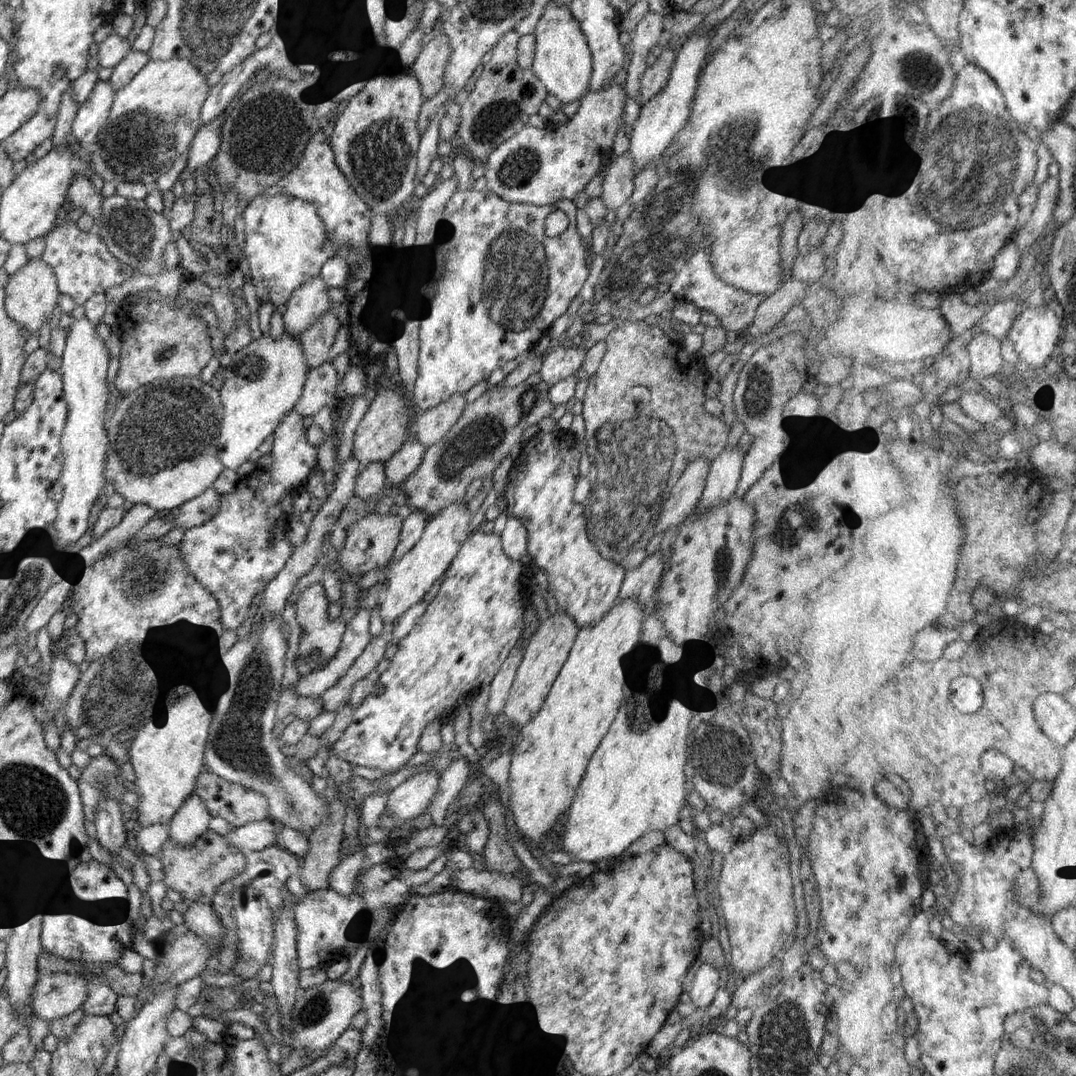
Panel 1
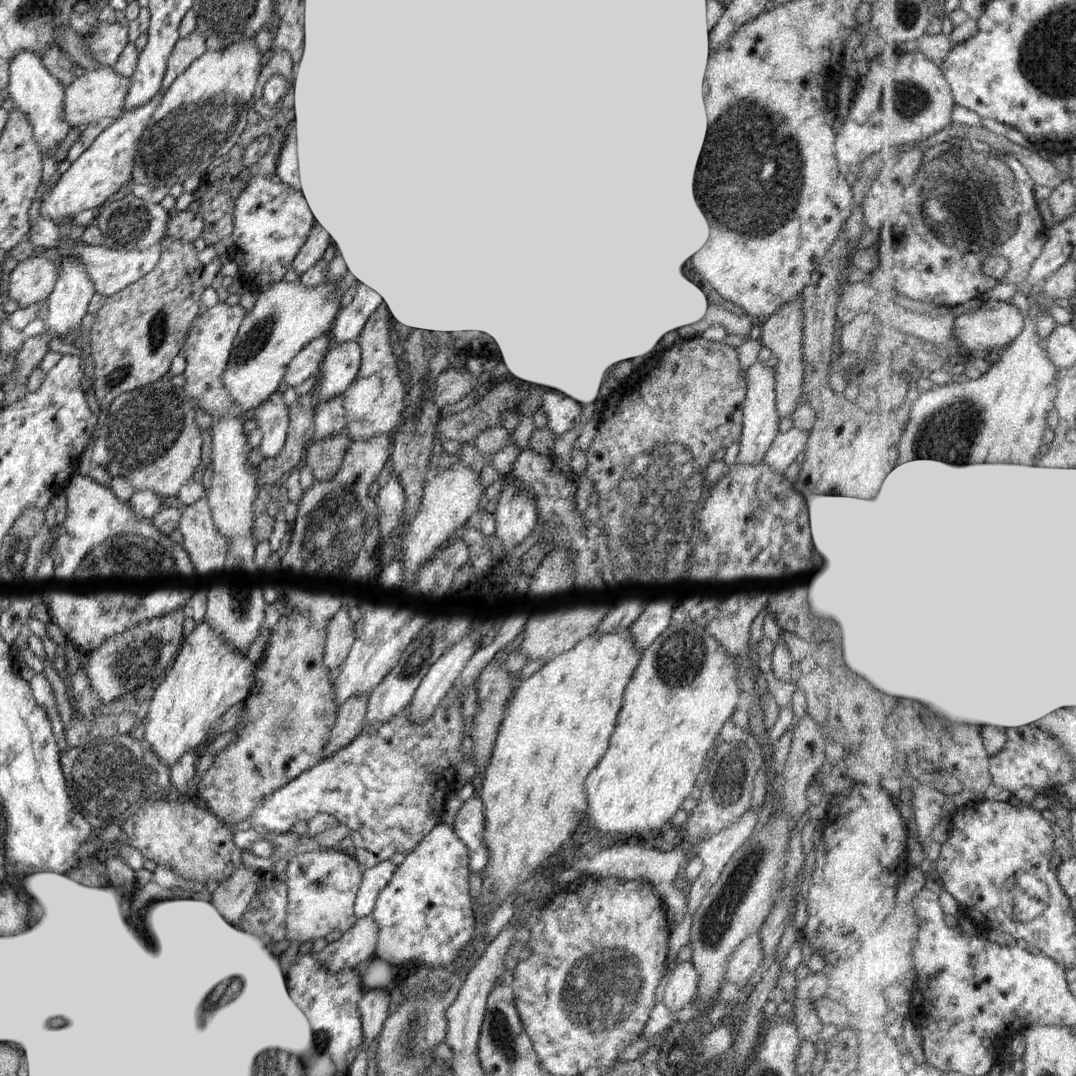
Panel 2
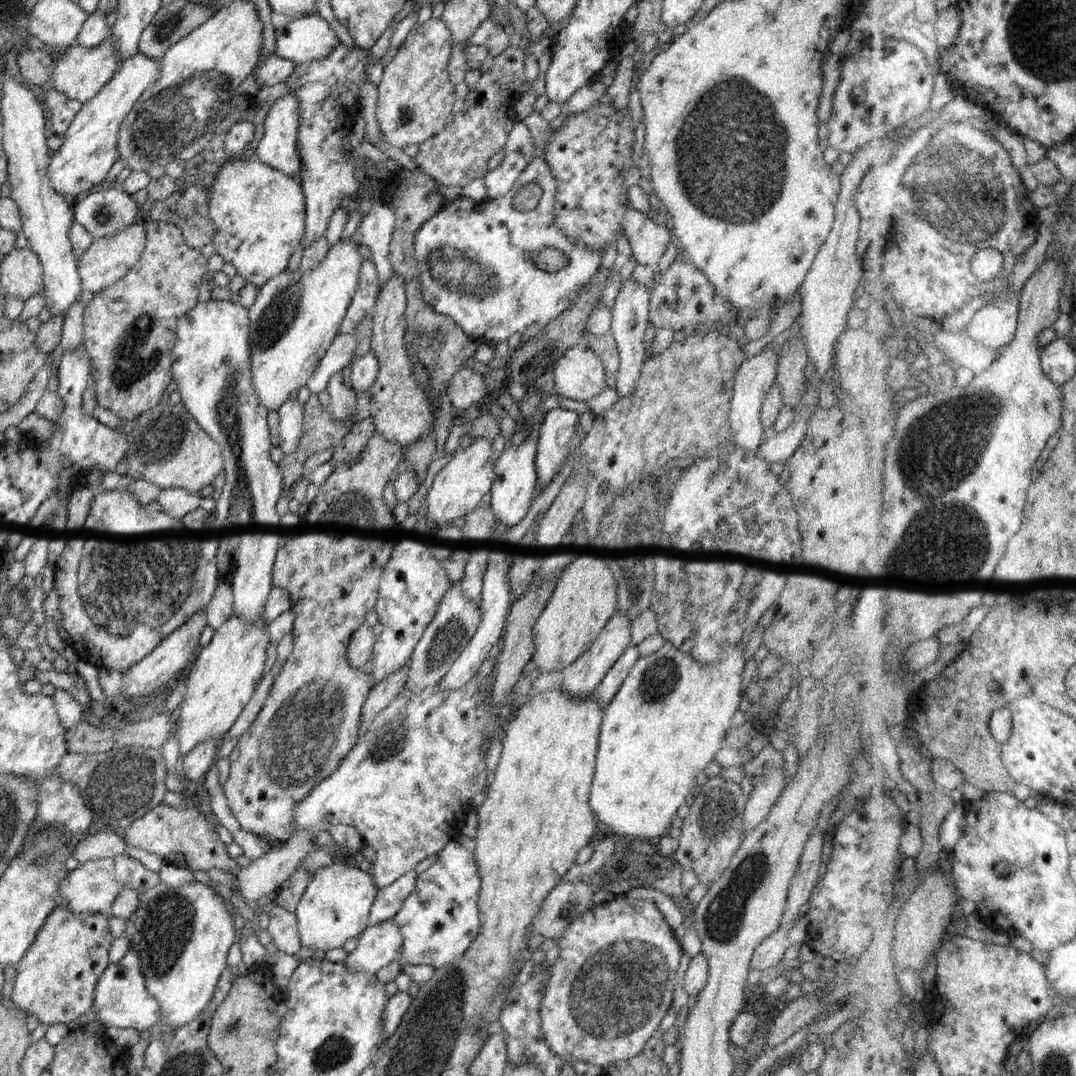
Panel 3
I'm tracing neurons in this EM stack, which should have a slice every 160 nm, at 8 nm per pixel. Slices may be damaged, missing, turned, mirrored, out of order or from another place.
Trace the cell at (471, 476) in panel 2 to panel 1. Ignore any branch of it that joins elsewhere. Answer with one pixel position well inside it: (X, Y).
(410, 580)

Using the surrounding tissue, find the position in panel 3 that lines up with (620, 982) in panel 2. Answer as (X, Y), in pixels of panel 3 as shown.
(636, 976)

